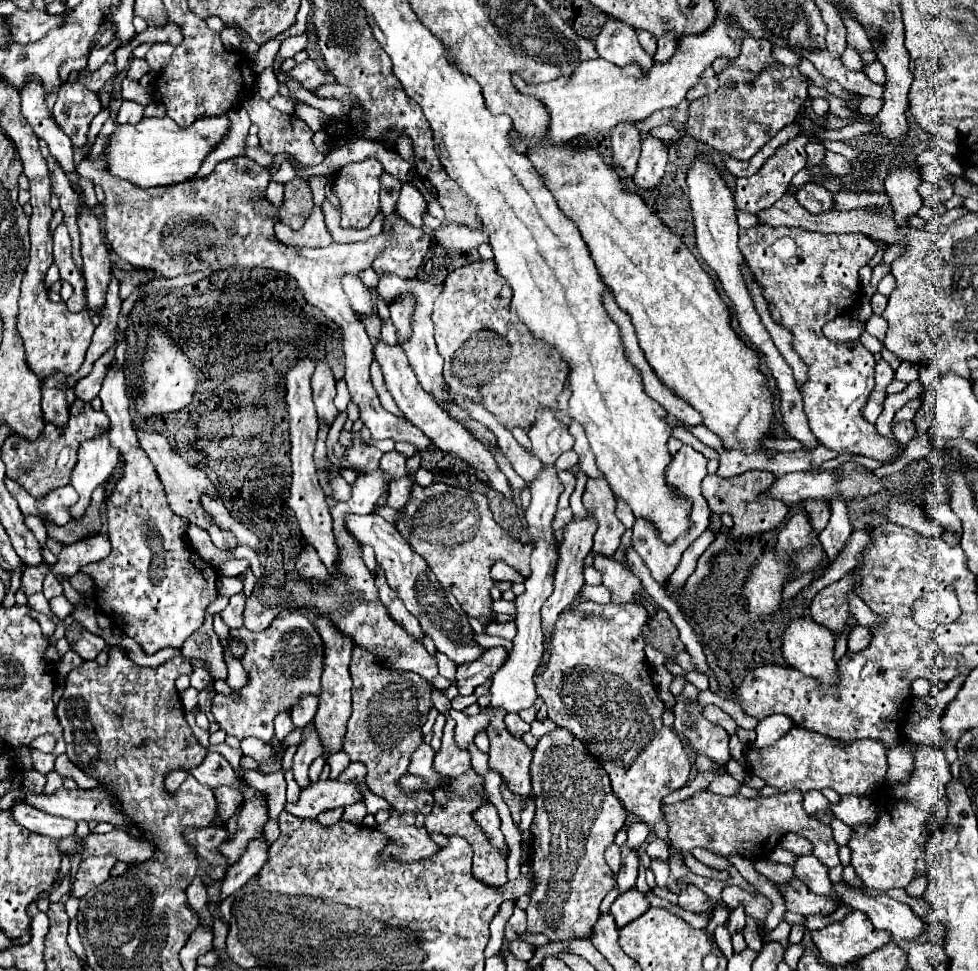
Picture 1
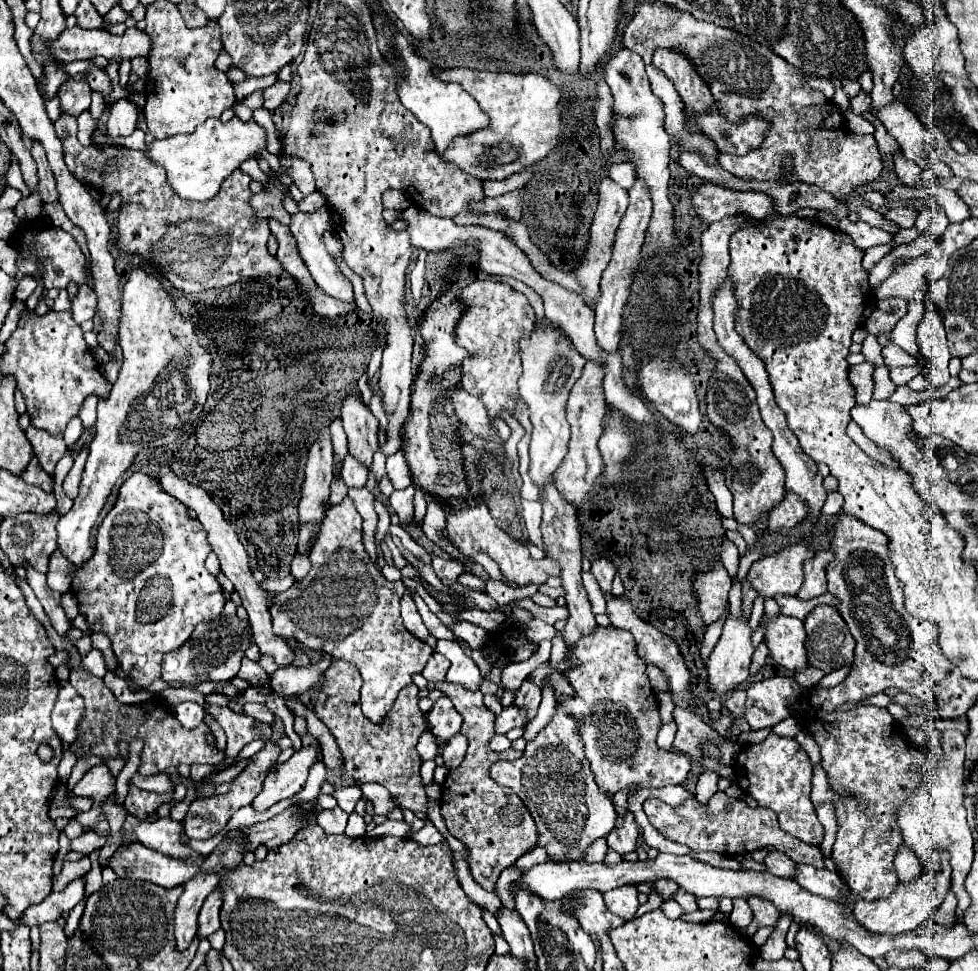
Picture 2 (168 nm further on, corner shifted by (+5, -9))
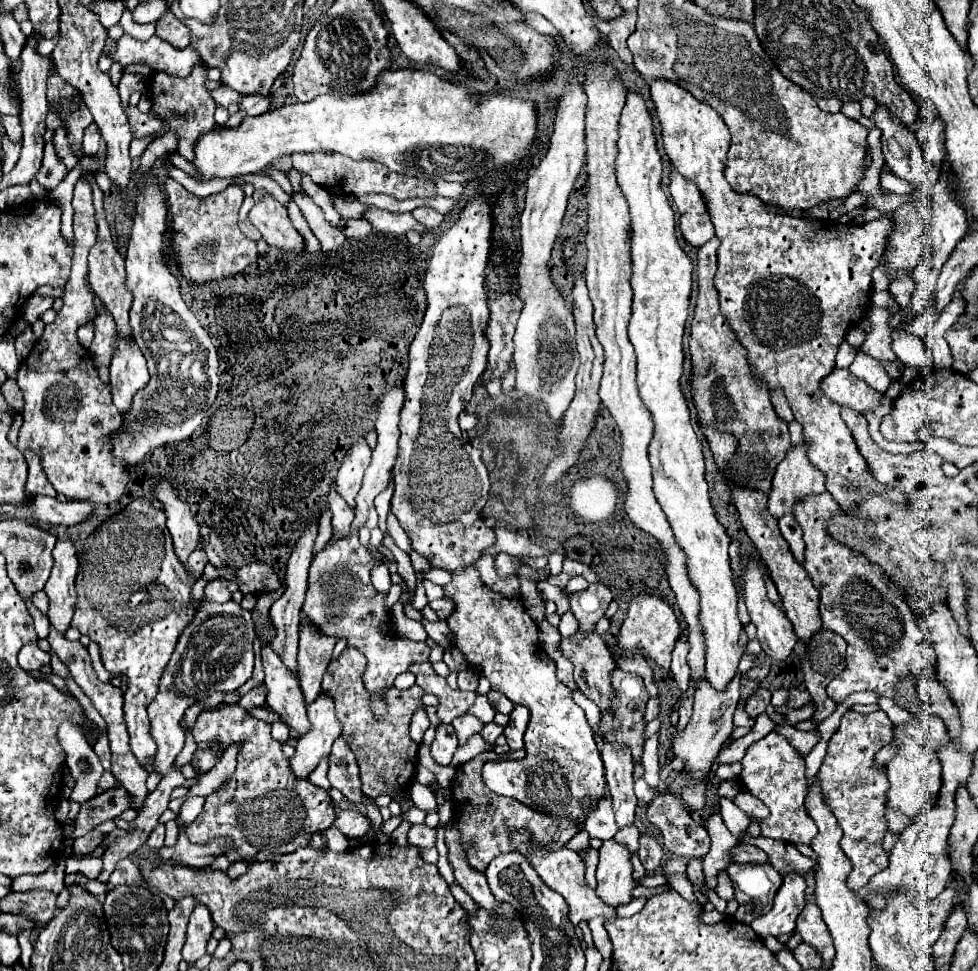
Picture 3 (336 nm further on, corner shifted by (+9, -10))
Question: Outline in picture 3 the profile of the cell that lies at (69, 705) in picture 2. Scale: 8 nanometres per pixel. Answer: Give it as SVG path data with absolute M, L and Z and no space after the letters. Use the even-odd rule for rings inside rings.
M66 718L58 728L58 742L66 750L66 766L70 768L70 774L74 778L70 800L82 804L96 794L98 780L104 774L104 768L98 754L92 750L92 746L88 746L82 730L78 730L74 722Z

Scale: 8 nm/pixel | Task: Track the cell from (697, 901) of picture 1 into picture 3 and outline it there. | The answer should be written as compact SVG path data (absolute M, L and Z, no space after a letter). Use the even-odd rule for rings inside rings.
M642 834L640 836L638 856L640 856L640 862L644 864L648 874L656 874L658 872L660 860L662 860L662 848L660 848L660 844L650 834Z

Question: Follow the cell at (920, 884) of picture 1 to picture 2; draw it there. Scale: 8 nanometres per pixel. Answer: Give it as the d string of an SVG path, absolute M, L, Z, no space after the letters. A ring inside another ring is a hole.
M904 843L896 851L894 867L898 871L898 879L900 881L910 881L912 877L916 877L920 873L920 863L918 863L916 853L912 853L912 849L908 849Z

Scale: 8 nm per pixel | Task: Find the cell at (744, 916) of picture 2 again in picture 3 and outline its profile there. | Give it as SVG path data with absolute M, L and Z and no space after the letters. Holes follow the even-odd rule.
M722 872L722 876L718 876L718 896L726 902L734 900L734 886L732 886L732 880L728 878L728 874Z

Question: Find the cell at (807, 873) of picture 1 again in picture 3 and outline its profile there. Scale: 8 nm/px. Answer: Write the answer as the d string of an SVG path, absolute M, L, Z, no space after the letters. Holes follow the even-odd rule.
M738 844L732 850L732 858L736 864L766 864L768 862L768 856L760 848L750 846L750 844L746 844L746 846Z

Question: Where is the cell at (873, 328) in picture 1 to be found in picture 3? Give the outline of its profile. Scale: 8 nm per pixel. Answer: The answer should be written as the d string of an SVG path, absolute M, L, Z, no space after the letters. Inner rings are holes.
M862 350L856 354L856 358L854 358L854 362L848 366L848 370L850 370L852 376L864 380L866 384L870 384L872 388L876 388L878 392L886 392L886 388L888 388L890 382L892 382L892 378L890 378L888 372L884 370L884 366L882 366L876 358L868 356L868 354L862 352Z

